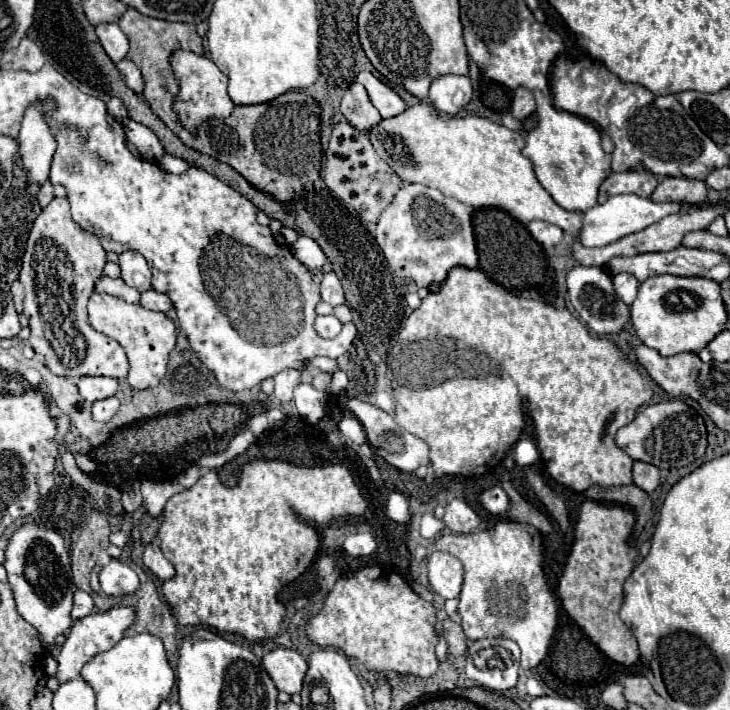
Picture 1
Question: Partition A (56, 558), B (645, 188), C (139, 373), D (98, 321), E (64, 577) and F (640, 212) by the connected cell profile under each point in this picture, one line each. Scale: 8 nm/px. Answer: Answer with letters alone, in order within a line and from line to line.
A E
B
C D
F

